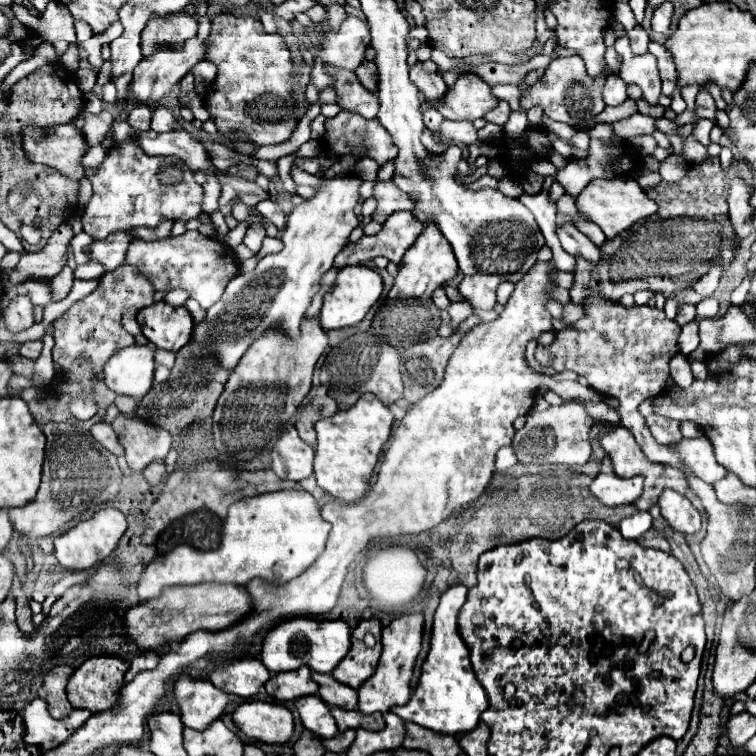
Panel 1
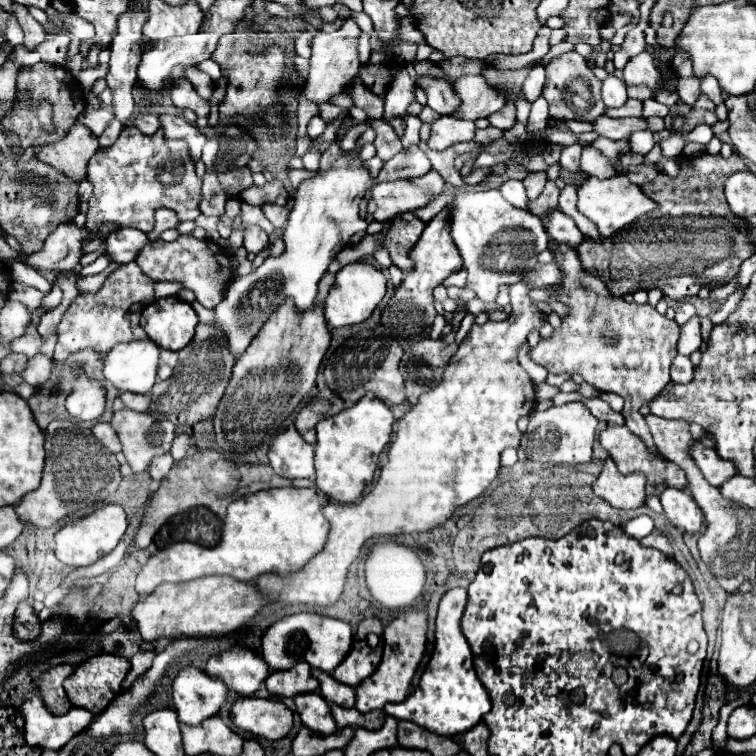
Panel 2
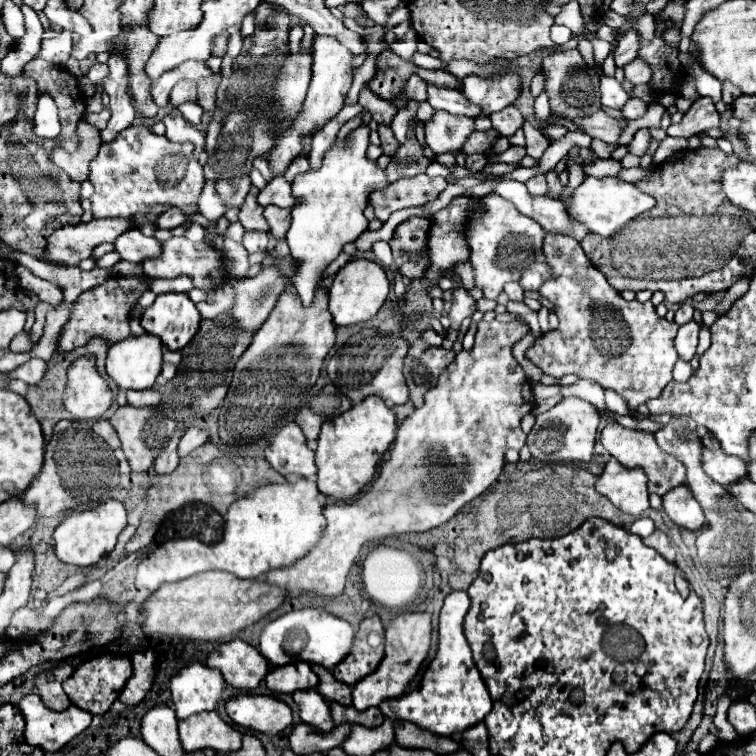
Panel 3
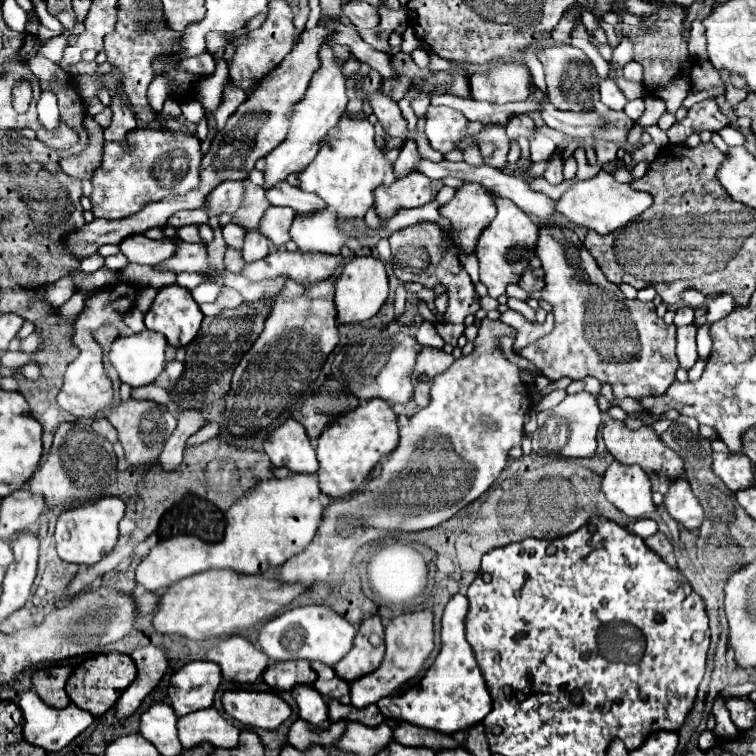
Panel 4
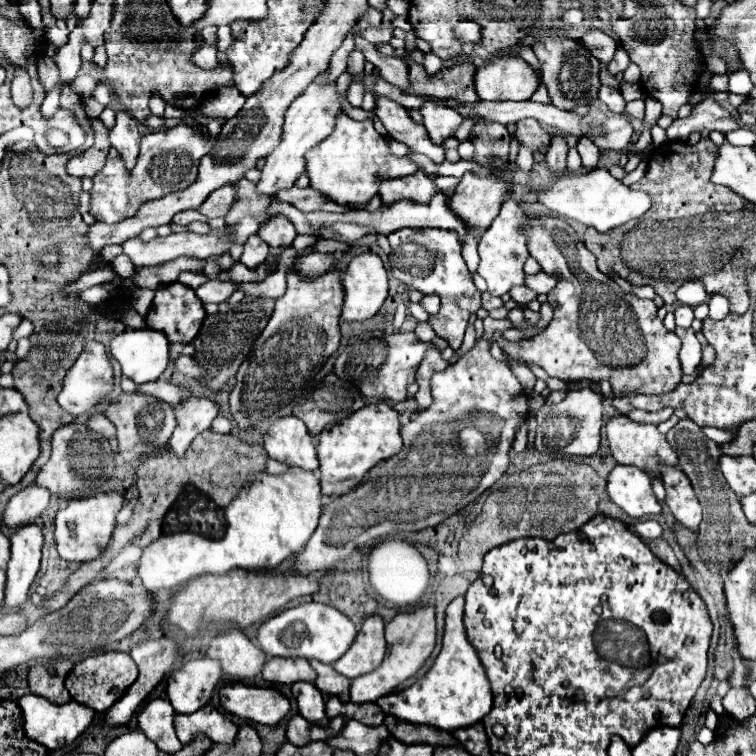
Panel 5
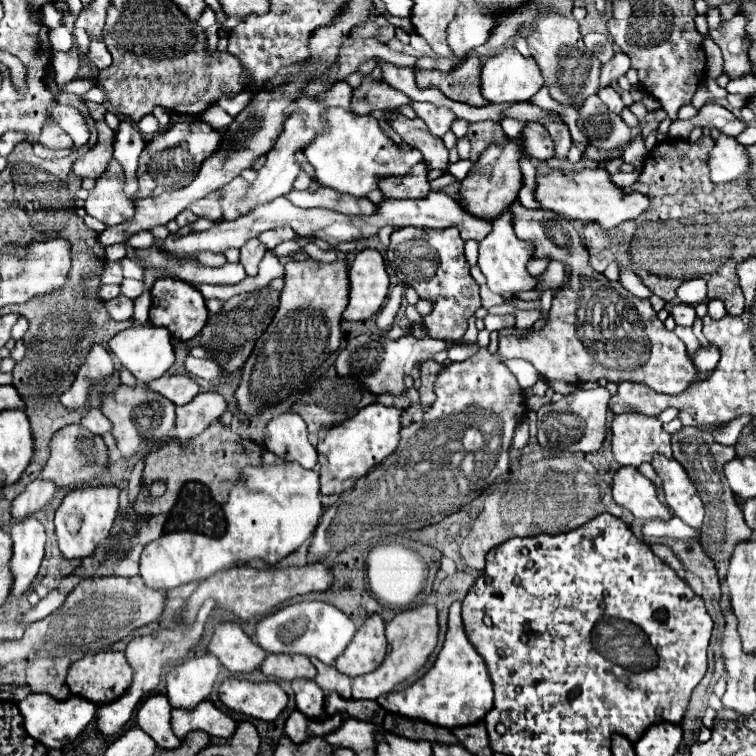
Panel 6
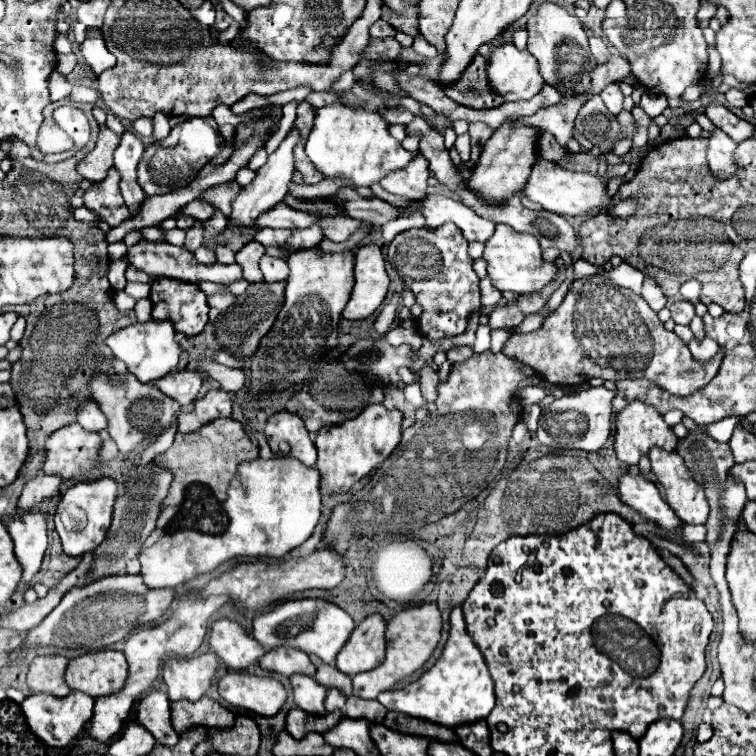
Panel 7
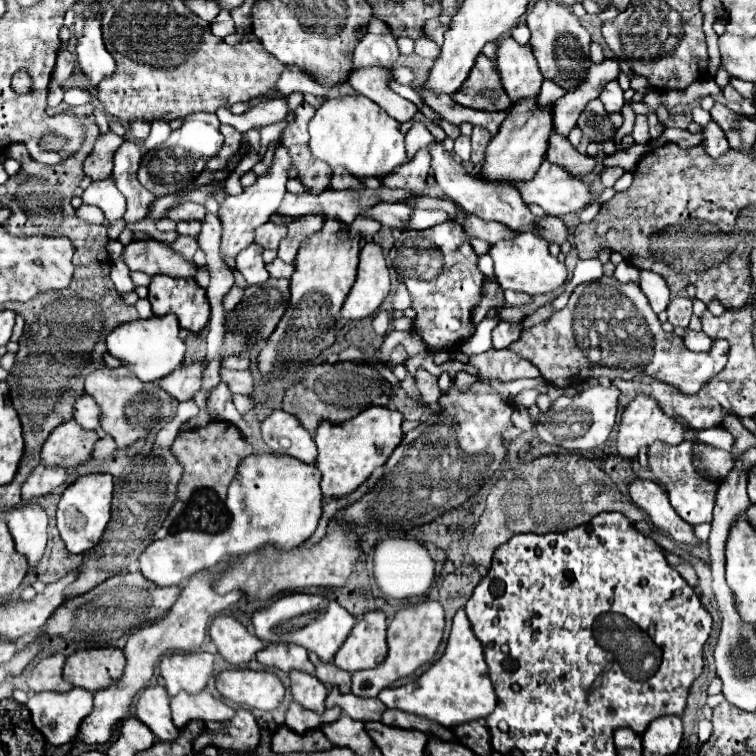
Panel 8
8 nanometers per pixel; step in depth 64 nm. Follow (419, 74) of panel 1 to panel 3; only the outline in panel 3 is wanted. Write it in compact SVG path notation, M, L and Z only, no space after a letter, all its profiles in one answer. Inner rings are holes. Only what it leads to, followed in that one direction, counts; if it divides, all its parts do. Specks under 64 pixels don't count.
M428 86L428 102L434 110L446 110L452 114L466 114L470 118L480 118L480 108L468 104L468 98L462 92L446 90L440 86Z

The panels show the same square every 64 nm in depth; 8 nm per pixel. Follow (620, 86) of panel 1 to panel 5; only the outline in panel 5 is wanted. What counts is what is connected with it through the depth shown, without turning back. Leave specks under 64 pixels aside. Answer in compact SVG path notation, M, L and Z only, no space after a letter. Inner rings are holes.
M602 86L598 90L598 98L612 110L612 112L618 112L622 114L624 112L624 106L626 106L626 100L622 98L622 94L610 86Z

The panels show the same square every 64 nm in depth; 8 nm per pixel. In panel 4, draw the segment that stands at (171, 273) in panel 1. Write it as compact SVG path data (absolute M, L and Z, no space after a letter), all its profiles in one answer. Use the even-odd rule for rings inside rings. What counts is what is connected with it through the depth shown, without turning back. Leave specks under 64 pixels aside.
M180 242L178 252L168 258L166 262L160 264L160 268L166 270L174 270L178 272L200 272L206 274L208 270L208 258L206 258L206 248L202 244L188 244L188 242Z

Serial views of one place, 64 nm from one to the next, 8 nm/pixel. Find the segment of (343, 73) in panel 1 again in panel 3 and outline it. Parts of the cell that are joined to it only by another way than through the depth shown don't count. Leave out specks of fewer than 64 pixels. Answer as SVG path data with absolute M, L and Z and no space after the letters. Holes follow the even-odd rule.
M366 86L362 88L358 102L372 114L372 118L374 118L378 124L390 126L392 118L394 118L396 112L398 112L398 108L392 108L392 102L380 100L380 96L376 96L376 94L374 94L370 88L366 88Z

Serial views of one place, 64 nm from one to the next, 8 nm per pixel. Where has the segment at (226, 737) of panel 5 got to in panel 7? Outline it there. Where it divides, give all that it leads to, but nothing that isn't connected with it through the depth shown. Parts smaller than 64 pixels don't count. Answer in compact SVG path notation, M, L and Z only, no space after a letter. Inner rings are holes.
M210 696L200 700L178 700L170 704L172 710L172 726L178 734L192 728L194 724L200 726L214 726L214 728L228 728L234 724L234 712L220 706Z

